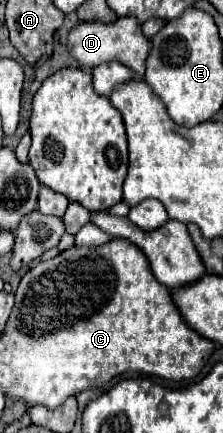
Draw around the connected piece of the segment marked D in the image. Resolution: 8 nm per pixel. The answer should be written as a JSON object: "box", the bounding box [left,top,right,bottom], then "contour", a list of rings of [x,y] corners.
{"box":[67,16,149,76],"contour":[[[133,16],[117,18],[111,24],[103,22],[79,22],[71,28],[69,40],[67,40],[71,56],[79,62],[81,68],[95,68],[103,62],[121,62],[135,74],[143,76],[145,72],[145,58],[149,54],[149,42],[141,34],[141,26]]]}

